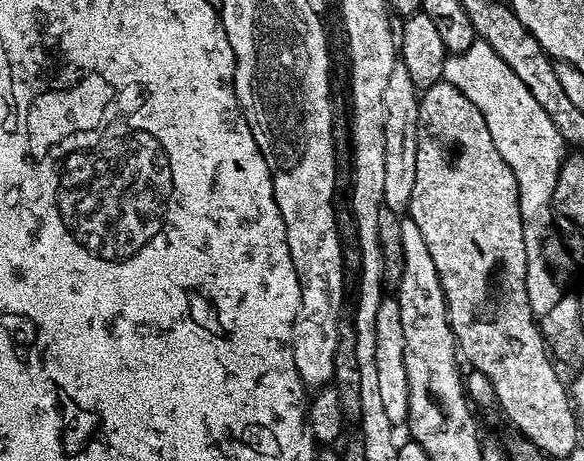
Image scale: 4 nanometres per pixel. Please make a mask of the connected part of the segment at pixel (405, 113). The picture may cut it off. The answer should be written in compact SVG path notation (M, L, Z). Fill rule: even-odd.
M400 60L389 73L388 83L383 96L385 111L385 187L383 200L391 212L404 215L409 208L411 191L415 189L415 159L419 153L419 91L415 80L407 73L407 68Z

